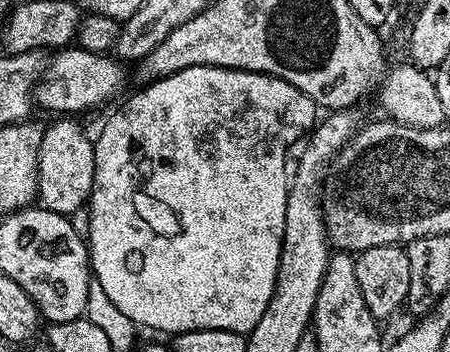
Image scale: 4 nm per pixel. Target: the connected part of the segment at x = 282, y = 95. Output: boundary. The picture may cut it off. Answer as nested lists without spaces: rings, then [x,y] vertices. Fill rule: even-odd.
[[[193,66],[181,70],[172,76],[166,76],[160,80],[152,80],[136,96],[131,96],[107,121],[103,124],[103,129],[99,132],[99,140],[94,141],[95,145],[95,177],[93,178],[93,186],[91,187],[91,199],[89,201],[89,226],[85,235],[85,243],[89,249],[89,268],[93,273],[93,278],[101,284],[101,290],[105,290],[106,297],[110,298],[117,310],[121,310],[121,314],[125,314],[125,318],[129,318],[140,329],[152,328],[155,332],[171,332],[170,334],[178,334],[180,332],[196,332],[197,330],[225,330],[226,332],[237,332],[240,334],[250,334],[257,326],[257,322],[261,322],[261,314],[265,314],[265,306],[269,306],[269,298],[273,298],[273,290],[277,282],[277,266],[281,258],[281,242],[285,234],[285,206],[287,205],[287,190],[289,187],[289,160],[287,164],[287,147],[294,142],[295,139],[306,137],[308,133],[314,129],[317,123],[317,105],[304,94],[301,90],[297,90],[297,86],[293,86],[289,82],[285,82],[276,76],[266,76],[260,72],[246,72],[245,70],[237,70],[236,68],[214,68],[213,66]]]

